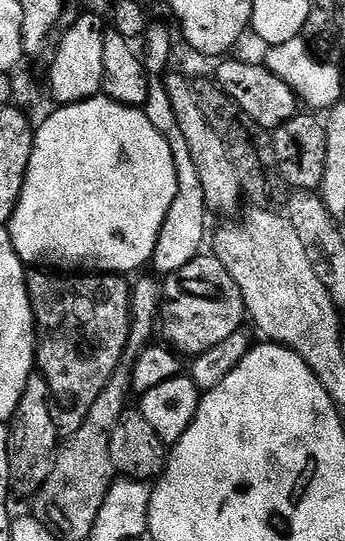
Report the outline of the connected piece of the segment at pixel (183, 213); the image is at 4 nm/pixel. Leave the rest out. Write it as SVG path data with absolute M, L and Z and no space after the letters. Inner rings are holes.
M152 22L143 41L143 60L145 70L150 77L148 83L147 103L143 107L143 111L147 115L147 119L155 126L155 131L159 131L159 135L163 135L167 139L167 143L171 147L171 155L175 159L175 167L177 168L177 194L171 203L171 211L167 211L167 219L163 219L163 227L159 231L159 239L155 243L155 251L153 252L152 268L157 268L156 272L161 275L168 275L179 271L179 267L187 267L187 263L191 263L202 252L201 244L206 244L207 233L205 237L205 213L207 214L207 206L205 204L205 196L203 195L203 182L199 180L199 171L195 171L195 163L191 159L191 150L187 147L187 138L183 135L182 128L176 120L175 111L172 110L171 99L168 98L166 85L163 76L170 68L169 61L173 53L173 41L171 33L167 26Z

